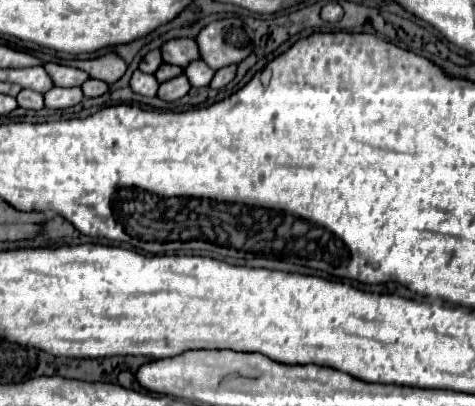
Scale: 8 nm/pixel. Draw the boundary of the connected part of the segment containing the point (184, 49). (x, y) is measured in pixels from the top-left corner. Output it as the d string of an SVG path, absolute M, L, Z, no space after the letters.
M173 38L161 46L163 62L185 68L191 60L199 58L199 50L193 38Z

